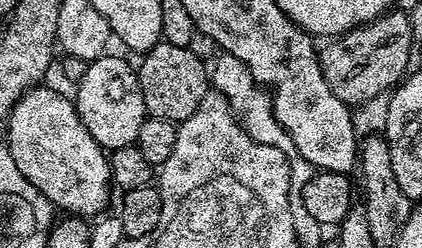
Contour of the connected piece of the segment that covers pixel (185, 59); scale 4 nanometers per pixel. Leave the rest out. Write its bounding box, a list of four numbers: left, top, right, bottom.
[136,41,211,125]

